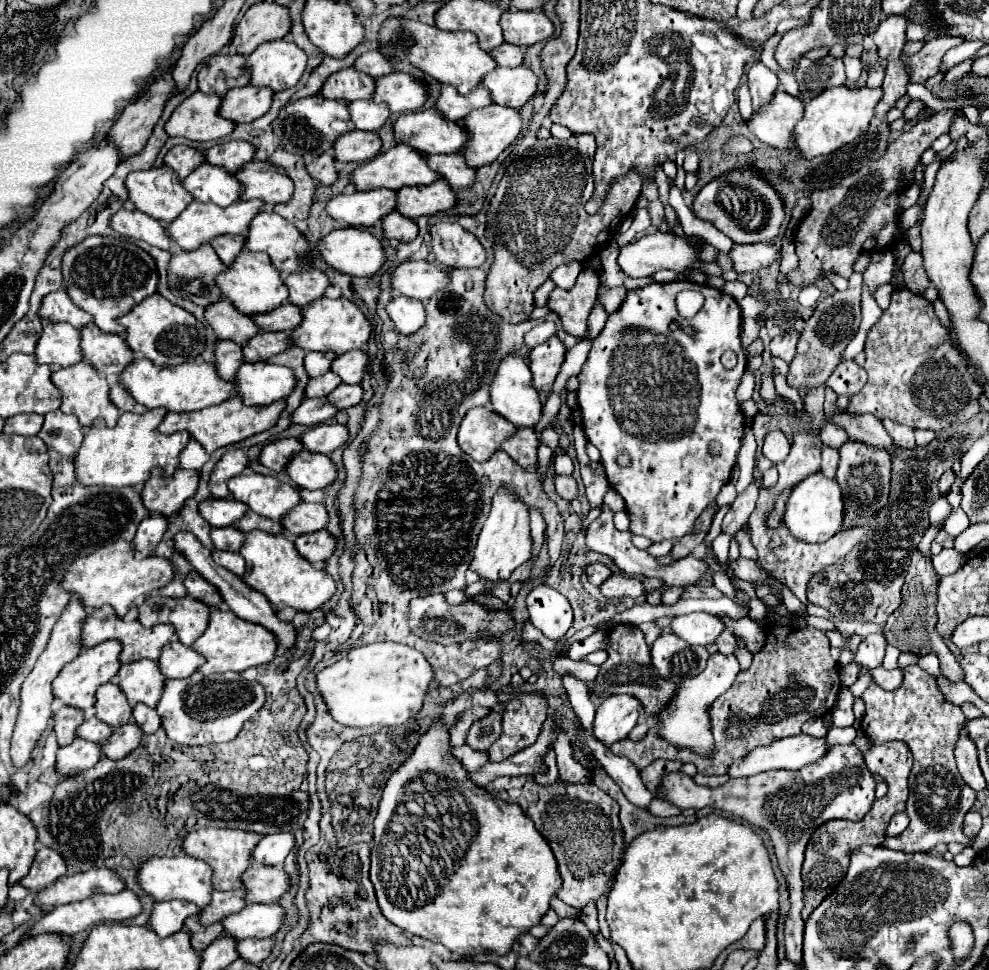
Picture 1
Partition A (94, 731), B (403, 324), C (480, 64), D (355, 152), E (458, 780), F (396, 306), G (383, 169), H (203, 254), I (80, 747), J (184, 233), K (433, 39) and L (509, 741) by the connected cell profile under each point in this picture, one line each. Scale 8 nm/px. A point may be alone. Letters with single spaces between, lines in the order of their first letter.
A
B F
C K
D
E
G
H
I
J
L

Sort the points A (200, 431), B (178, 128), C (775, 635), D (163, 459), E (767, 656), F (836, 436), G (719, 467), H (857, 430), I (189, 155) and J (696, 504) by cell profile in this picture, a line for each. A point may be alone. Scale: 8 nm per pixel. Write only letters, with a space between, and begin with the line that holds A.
A
B
C E
D
F
G J
H
I

